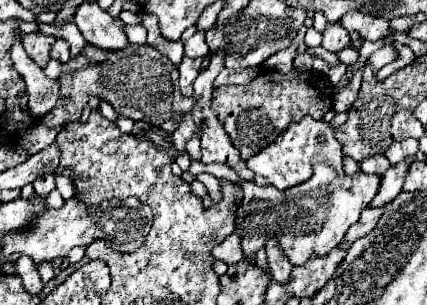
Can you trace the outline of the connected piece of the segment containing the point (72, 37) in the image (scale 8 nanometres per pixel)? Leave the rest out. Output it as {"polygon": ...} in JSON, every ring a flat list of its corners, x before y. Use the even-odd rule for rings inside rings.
{"polygon":[[38,24,38,26,40,26,40,32,42,34,52,34,56,38,64,38,70,44,72,56,78,56,84,50,84,46,88,44,84,40,84,36,80,34,80,30,74,24,64,24,62,28,58,28,56,24,50,24,50,26,48,24]]}

